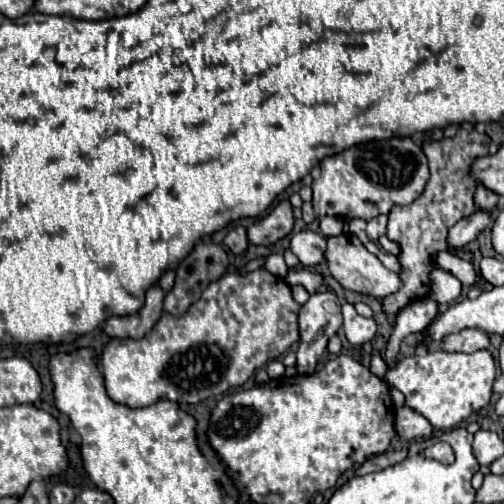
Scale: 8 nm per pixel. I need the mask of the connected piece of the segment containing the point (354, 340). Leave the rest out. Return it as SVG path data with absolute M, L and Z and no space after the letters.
M344 304L342 306L342 314L344 314L344 334L348 338L350 344L354 346L362 346L364 342L370 342L376 334L376 322L374 318L364 318L360 316L352 304Z

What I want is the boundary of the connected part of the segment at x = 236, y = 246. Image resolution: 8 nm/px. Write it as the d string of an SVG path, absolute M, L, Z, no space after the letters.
M234 226L226 238L224 238L224 246L230 248L234 254L242 254L248 248L248 238L246 238L246 228L242 226Z

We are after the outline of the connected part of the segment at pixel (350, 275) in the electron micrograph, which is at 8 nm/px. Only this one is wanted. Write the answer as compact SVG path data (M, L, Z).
M340 234L340 236L328 236L326 238L326 266L330 274L346 288L352 292L366 294L370 298L384 298L400 290L402 282L396 272L388 270L374 254L370 254L362 242L354 234Z

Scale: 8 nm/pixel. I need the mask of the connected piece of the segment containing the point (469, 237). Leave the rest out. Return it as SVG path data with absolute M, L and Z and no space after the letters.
M476 210L470 218L462 218L462 222L456 222L450 228L448 234L448 246L450 248L460 248L478 238L478 234L490 226L492 214L488 210Z

